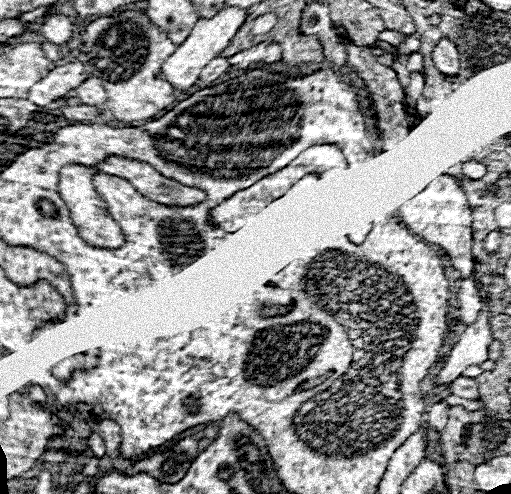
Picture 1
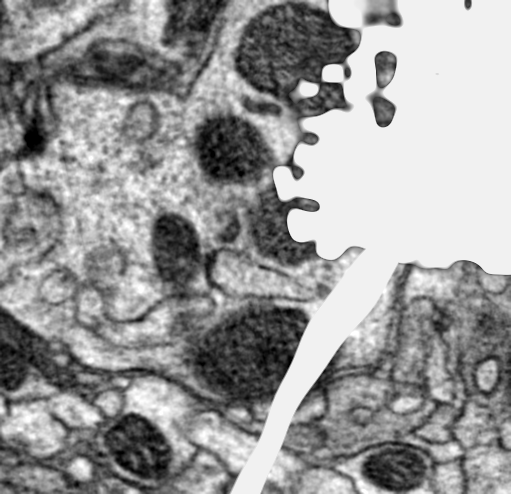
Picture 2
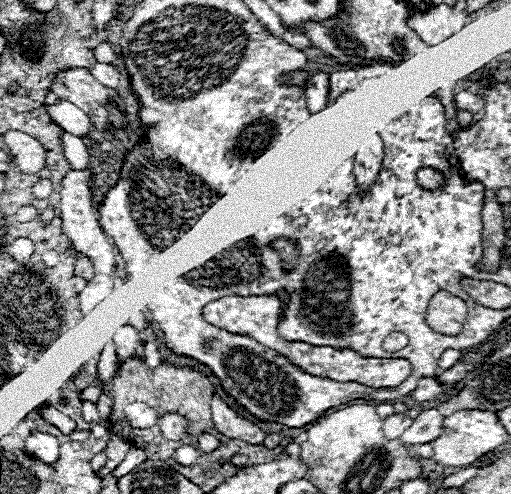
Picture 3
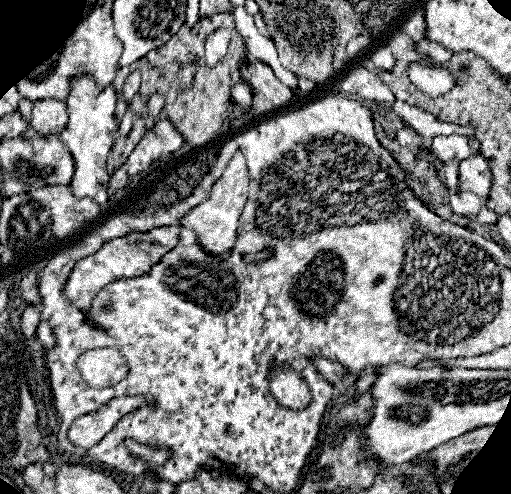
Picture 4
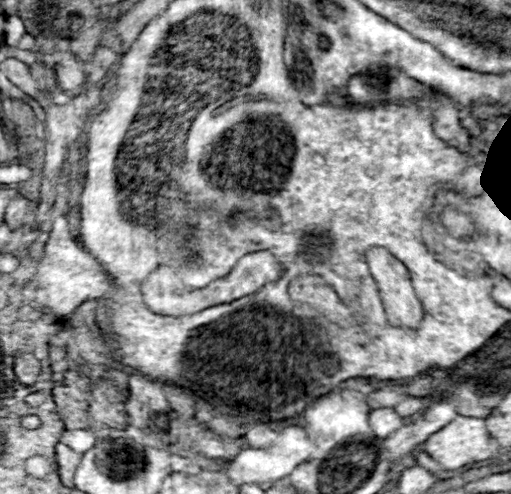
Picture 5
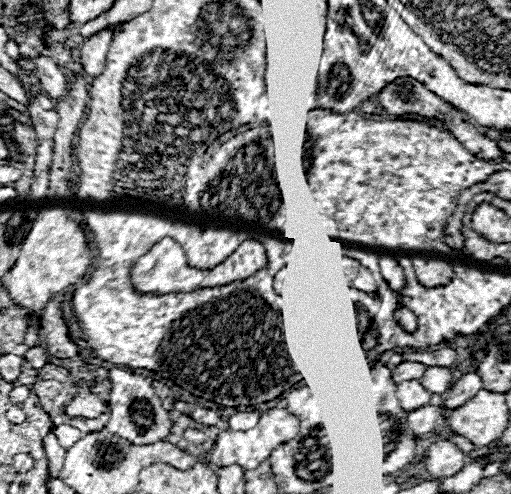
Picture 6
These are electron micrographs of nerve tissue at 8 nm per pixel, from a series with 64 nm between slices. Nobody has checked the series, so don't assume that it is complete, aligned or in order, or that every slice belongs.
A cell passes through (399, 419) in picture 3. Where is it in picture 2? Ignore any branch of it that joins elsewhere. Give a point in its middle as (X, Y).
(109, 401)

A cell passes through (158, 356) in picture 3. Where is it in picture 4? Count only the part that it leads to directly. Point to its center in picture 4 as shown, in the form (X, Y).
(242, 96)

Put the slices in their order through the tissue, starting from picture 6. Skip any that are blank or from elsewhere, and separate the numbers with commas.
6, 5, 1, 2, 4, 3

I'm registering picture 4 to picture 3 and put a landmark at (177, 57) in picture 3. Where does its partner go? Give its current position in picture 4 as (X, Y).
(448, 284)

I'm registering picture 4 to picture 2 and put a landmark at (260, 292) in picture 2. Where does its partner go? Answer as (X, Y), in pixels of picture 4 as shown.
(218, 197)

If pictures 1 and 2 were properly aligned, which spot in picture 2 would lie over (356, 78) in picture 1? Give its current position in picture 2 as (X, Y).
(397, 359)

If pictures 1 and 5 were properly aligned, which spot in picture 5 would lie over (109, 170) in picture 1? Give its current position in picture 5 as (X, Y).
(370, 327)

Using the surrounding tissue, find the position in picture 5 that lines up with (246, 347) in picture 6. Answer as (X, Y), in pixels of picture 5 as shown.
(267, 358)

